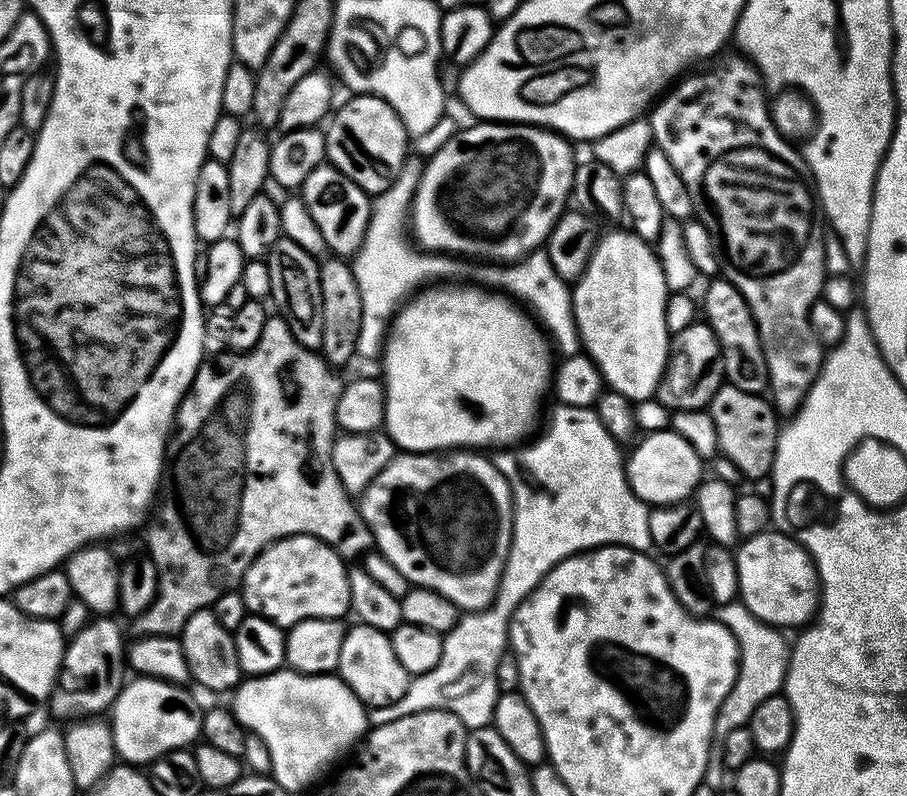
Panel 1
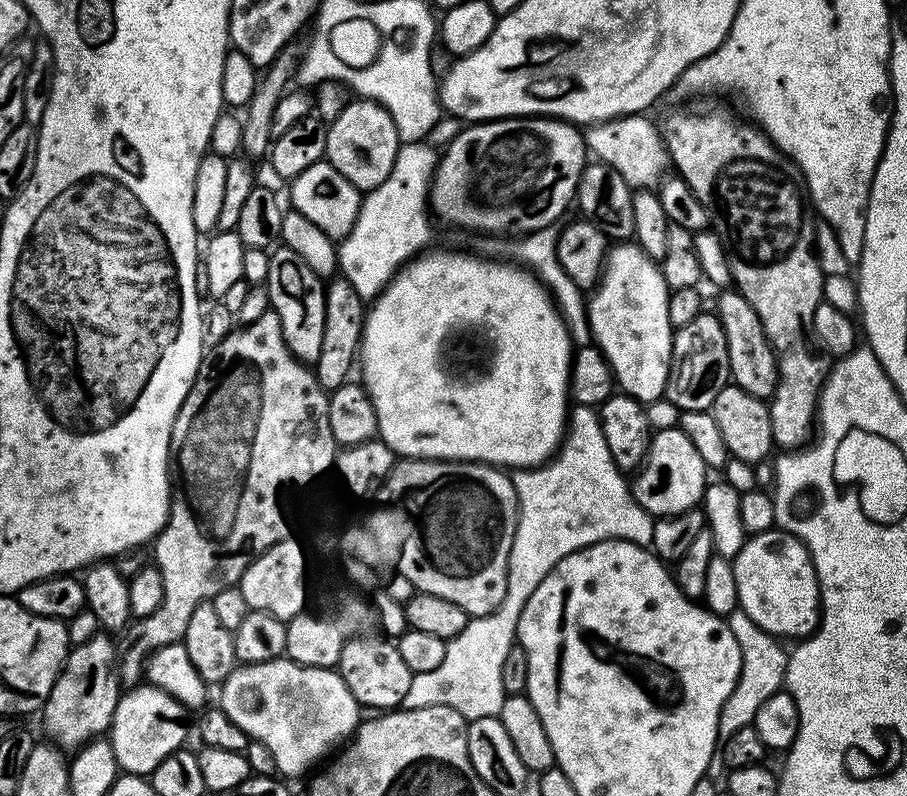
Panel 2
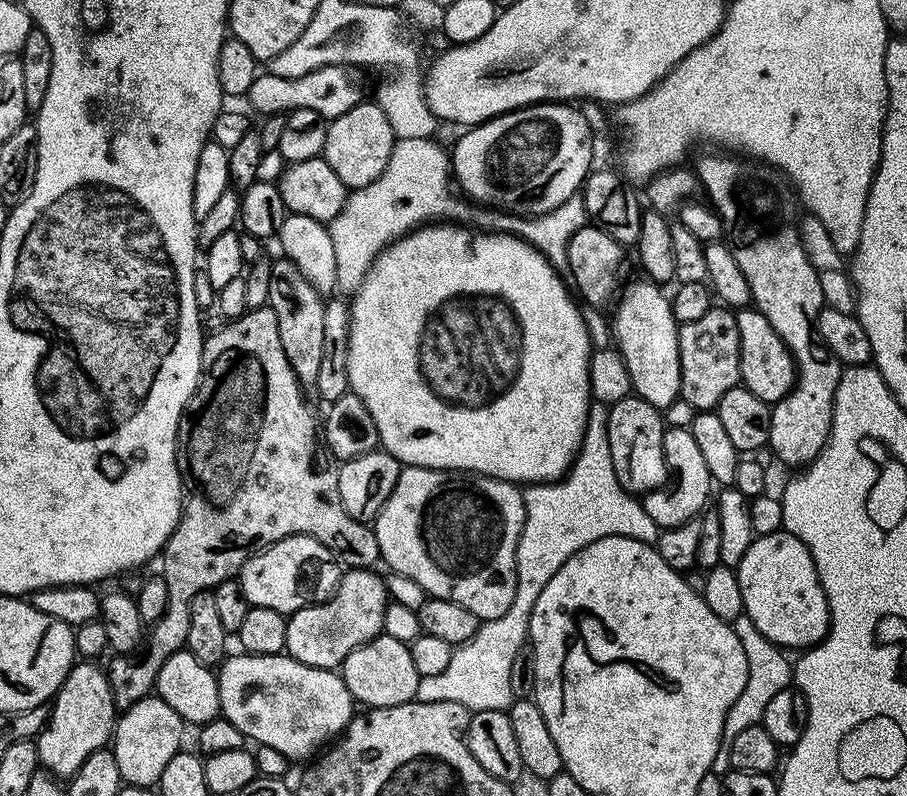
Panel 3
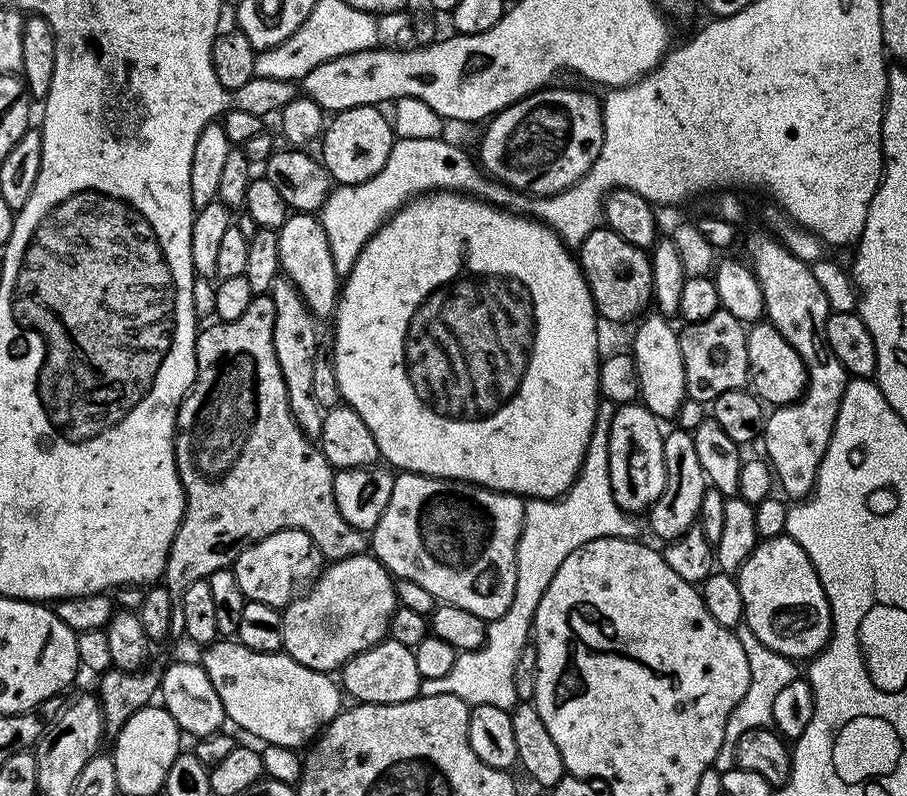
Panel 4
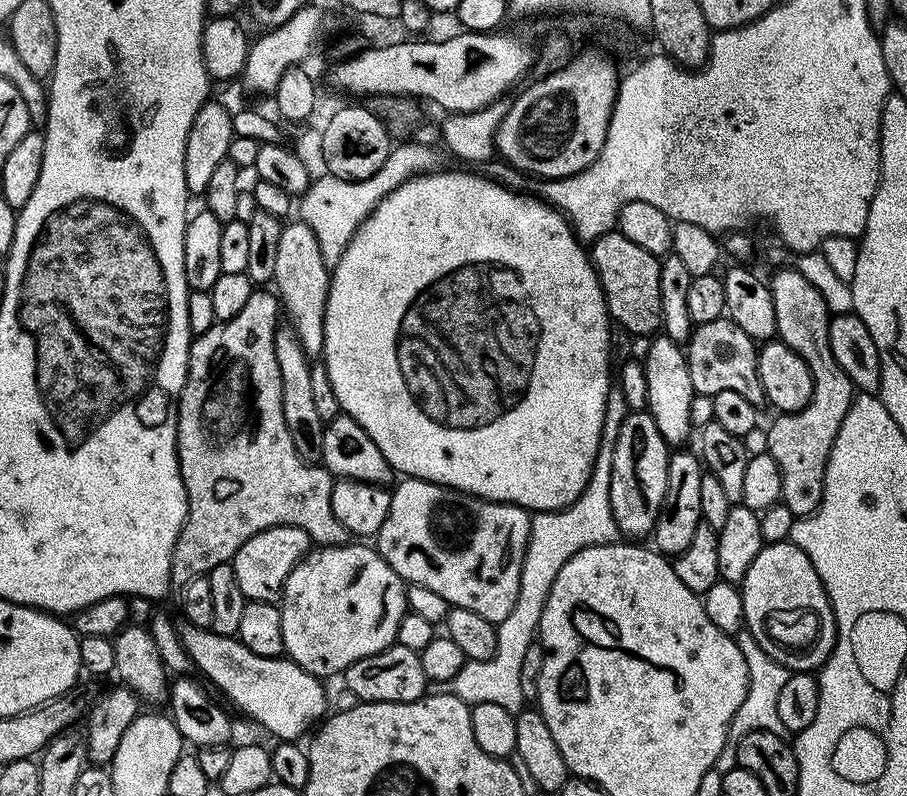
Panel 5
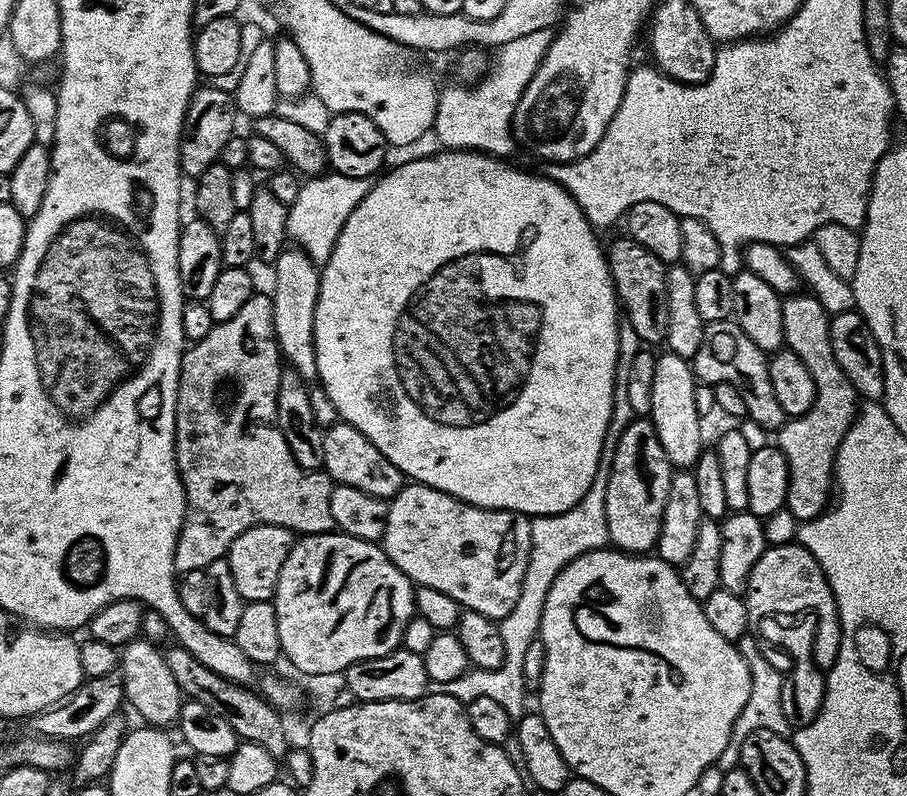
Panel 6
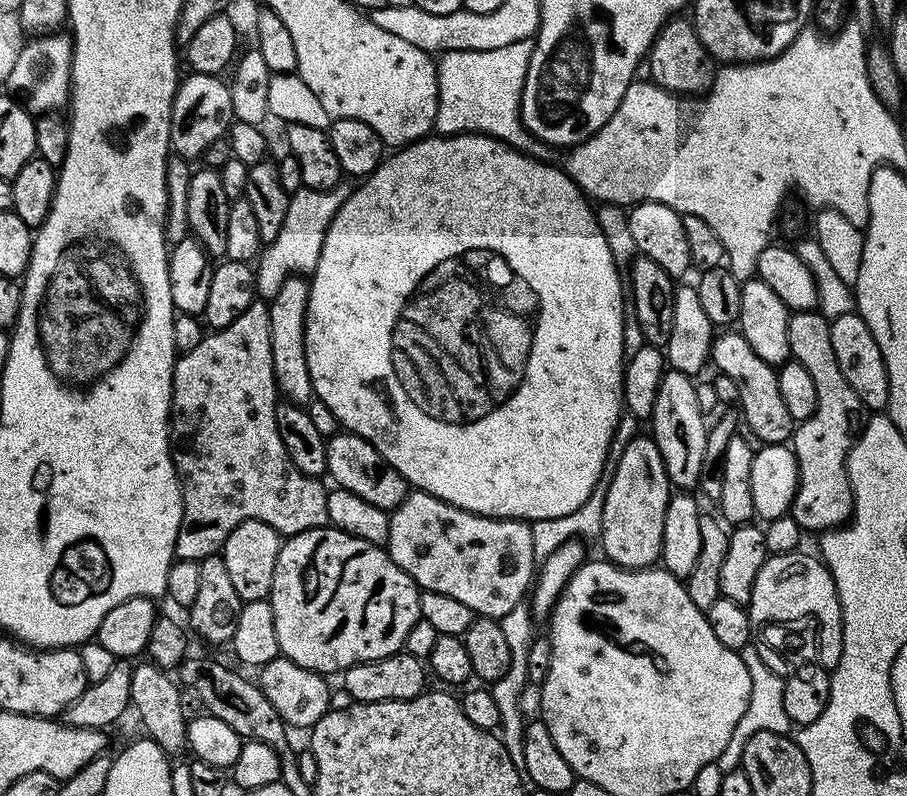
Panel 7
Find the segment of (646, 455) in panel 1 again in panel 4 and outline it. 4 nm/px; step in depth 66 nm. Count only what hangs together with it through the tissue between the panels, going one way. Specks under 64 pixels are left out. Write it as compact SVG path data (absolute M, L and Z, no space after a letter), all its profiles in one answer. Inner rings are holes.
M674 428L672 432L669 431L664 439L664 453L667 482L664 484L662 494L646 513L648 524L660 542L678 539L682 534L686 534L686 530L690 530L692 524L697 523L702 498L708 487L707 475L696 454L695 442L691 433L679 428Z

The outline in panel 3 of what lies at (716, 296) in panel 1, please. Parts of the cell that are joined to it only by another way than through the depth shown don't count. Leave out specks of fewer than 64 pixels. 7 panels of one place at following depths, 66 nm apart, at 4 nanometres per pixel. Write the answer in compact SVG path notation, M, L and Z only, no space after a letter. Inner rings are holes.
M755 306L739 309L736 321L740 331L740 384L750 390L750 394L762 398L762 402L770 406L777 404L796 387L796 360L774 326L766 322L766 314L762 314Z

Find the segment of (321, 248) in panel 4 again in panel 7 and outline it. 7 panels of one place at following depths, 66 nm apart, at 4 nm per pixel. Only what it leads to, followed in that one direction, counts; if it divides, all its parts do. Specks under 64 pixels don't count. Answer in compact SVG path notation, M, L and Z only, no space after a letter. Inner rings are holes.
M293 274L278 286L278 294L270 298L268 313L270 314L270 354L274 358L274 374L279 395L285 401L307 406L314 399L312 379L306 362L306 346L304 345L304 319L308 313L309 281Z

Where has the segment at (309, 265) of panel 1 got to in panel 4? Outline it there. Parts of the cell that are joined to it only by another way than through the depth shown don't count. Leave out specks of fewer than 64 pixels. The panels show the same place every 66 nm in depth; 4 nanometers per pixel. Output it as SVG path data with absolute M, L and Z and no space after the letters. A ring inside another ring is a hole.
M277 278L272 284L270 295L274 302L274 354L278 358L278 366L286 382L290 414L294 414L294 422L298 422L305 436L316 442L322 434L325 414L313 393L314 360L318 347L318 341L316 341L318 320L306 306L302 294L288 279Z

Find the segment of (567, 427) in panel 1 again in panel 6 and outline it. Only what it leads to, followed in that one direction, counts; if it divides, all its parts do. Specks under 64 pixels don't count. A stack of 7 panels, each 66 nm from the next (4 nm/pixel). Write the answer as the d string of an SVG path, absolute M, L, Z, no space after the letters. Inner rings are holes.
M623 318L617 319L618 330L618 358L616 359L616 377L614 378L614 394L612 395L612 417L608 423L608 433L604 437L604 449L598 462L598 470L590 490L574 507L562 514L553 516L538 516L532 520L530 530L530 554L526 562L526 574L522 578L522 590L518 594L518 602L514 602L514 610L506 614L499 621L503 645L505 646L505 660L497 669L480 669L473 667L453 681L446 682L442 691L448 696L458 698L460 703L467 706L474 698L491 698L499 702L502 710L510 714L513 722L525 715L524 708L524 663L528 660L528 651L532 643L537 643L542 622L542 610L546 606L546 594L550 594L550 586L554 578L574 558L583 552L605 547L609 543L608 527L606 526L606 486L608 475L612 469L612 459L618 438L626 426L634 418L630 398L626 394L626 378L630 378L630 362L642 350L642 342L634 326Z

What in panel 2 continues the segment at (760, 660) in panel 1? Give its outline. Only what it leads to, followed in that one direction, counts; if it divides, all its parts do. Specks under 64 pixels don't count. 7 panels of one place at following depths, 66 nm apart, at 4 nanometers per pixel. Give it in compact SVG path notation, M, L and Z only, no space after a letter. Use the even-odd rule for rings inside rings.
M737 610L727 617L727 621L730 634L738 638L738 646L742 654L742 670L730 698L726 698L720 711L721 737L734 734L740 728L751 725L758 714L758 706L762 706L766 698L770 698L775 692L784 688L784 675L789 658L786 648L784 652L783 646L780 645L783 643L766 630L762 630L762 626L753 622L745 612Z

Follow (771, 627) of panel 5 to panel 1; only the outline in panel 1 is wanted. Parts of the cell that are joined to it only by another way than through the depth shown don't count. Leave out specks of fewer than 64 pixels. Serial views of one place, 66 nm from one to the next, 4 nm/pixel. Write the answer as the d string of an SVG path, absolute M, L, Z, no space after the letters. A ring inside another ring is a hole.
M765 530L747 537L734 555L740 583L739 599L757 618L789 630L795 624L807 625L815 617L818 611L816 565L797 540L779 530Z

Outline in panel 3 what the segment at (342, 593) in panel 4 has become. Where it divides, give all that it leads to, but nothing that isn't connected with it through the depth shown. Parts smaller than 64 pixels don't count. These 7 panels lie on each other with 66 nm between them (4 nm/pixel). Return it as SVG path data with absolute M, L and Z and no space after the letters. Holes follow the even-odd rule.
M367 568L345 571L331 600L310 604L287 617L288 629L284 643L287 655L311 668L336 670L341 667L341 657L348 656L354 649L381 635L390 597L385 581L379 580L376 574ZM336 644L340 647L341 657L336 657Z

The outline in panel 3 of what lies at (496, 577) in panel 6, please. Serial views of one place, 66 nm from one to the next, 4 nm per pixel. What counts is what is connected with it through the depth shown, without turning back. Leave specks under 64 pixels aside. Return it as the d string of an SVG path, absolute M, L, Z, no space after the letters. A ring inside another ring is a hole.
M401 467L400 477L374 521L383 563L406 578L414 578L431 598L457 603L483 622L502 618L514 602L516 551L524 529L524 494L509 480L447 472L445 468Z

